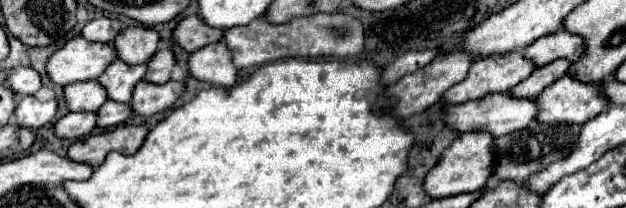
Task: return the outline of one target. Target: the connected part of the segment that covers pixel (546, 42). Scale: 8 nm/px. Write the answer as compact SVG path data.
M559 30L551 36L543 36L535 40L535 44L529 44L525 50L525 56L535 62L535 66L545 66L557 58L567 58L571 62L579 60L585 52L583 36Z

